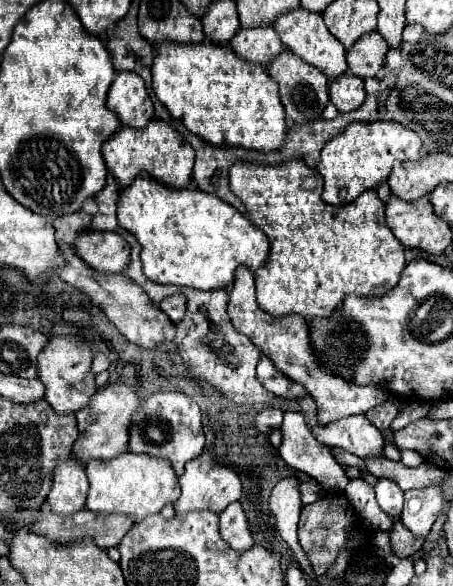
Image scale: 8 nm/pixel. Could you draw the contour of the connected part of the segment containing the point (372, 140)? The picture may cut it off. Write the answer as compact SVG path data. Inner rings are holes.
M395 120L351 122L339 136L331 138L321 150L321 160L317 164L317 170L325 180L323 202L327 204L353 202L363 190L377 188L379 182L387 180L391 166L395 162L419 160L419 158L421 158L421 138L411 128L401 126ZM343 190L345 196L341 196Z

